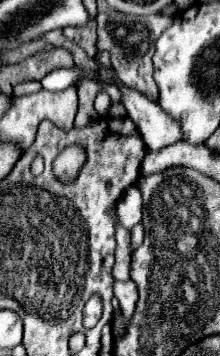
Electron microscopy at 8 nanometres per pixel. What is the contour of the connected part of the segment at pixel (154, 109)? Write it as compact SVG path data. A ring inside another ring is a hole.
M94 56L94 62L100 70L112 72L112 78L122 92L122 104L128 110L128 118L136 124L136 128L148 148L158 150L158 148L164 148L164 146L180 140L182 132L180 132L180 126L176 124L176 120L168 120L168 114L164 114L164 110L156 102L148 100L146 96L140 96L140 92L122 84L112 66L104 68L100 64L100 56Z

